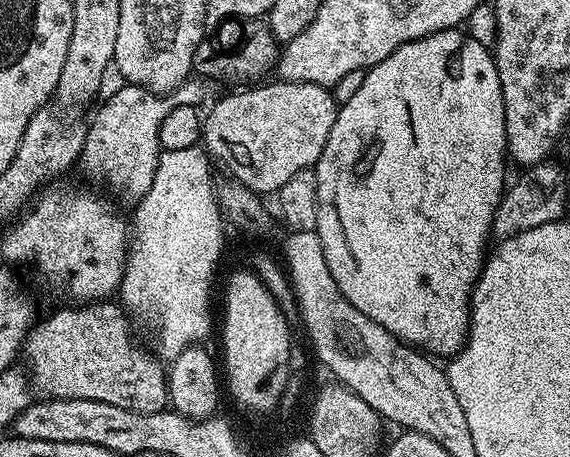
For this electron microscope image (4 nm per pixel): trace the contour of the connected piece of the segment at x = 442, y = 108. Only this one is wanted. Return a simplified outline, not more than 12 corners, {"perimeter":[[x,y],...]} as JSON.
{"perimeter":[[398,46],[313,167],[341,296],[465,345],[509,162],[488,47]]}

